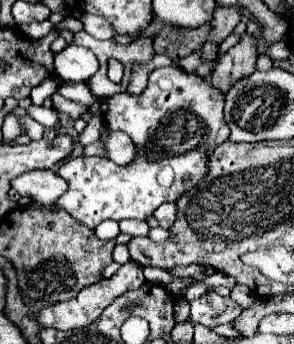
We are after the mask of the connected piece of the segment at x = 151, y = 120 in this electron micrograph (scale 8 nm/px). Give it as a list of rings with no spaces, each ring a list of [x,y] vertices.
[[[178,66],[168,68],[156,68],[150,72],[148,86],[142,94],[114,94],[104,98],[108,110],[102,114],[102,120],[110,128],[124,130],[136,144],[136,158],[126,164],[119,166],[101,157],[70,158],[60,168],[58,174],[68,182],[68,192],[58,200],[58,206],[62,206],[68,214],[72,214],[78,222],[86,224],[88,228],[96,228],[100,222],[112,218],[112,220],[148,220],[154,216],[154,210],[164,202],[176,202],[184,192],[194,188],[206,174],[208,174],[208,156],[228,140],[230,128],[224,122],[222,108],[224,108],[224,96],[218,88],[210,86],[210,116],[190,116],[194,108],[194,98],[198,90],[198,78],[194,72],[186,72]]]

